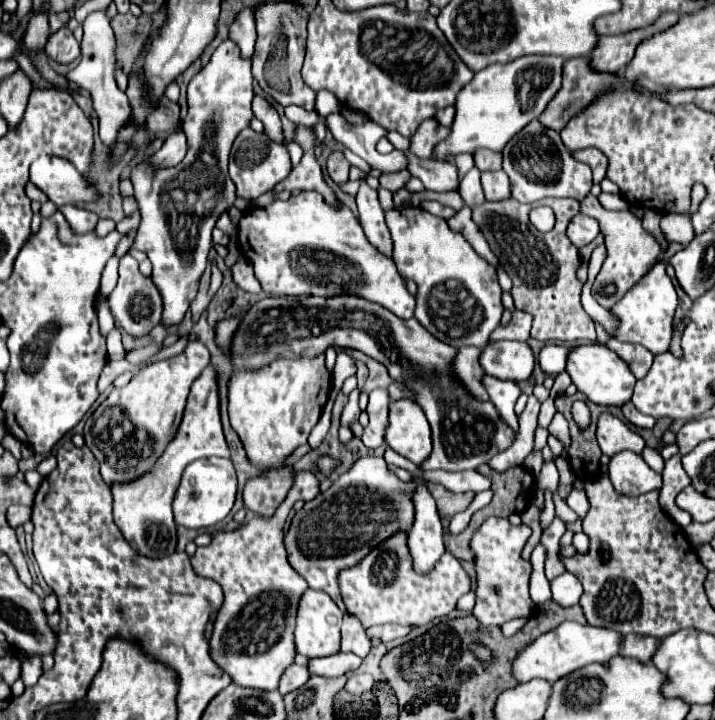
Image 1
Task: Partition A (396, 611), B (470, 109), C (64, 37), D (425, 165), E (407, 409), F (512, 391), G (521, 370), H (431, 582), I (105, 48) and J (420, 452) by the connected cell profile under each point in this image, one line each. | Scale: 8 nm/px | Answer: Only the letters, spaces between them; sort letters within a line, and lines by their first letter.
A H
B
C
D
E J
F
G
I

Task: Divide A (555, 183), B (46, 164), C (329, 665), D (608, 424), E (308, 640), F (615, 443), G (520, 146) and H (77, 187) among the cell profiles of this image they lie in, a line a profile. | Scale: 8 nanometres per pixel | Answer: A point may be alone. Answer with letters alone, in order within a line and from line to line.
A G
B H
C
D F
E

